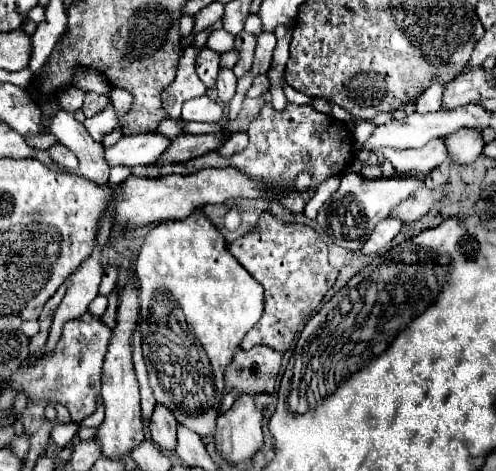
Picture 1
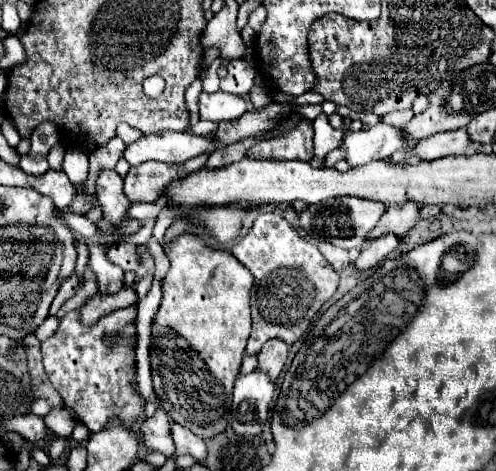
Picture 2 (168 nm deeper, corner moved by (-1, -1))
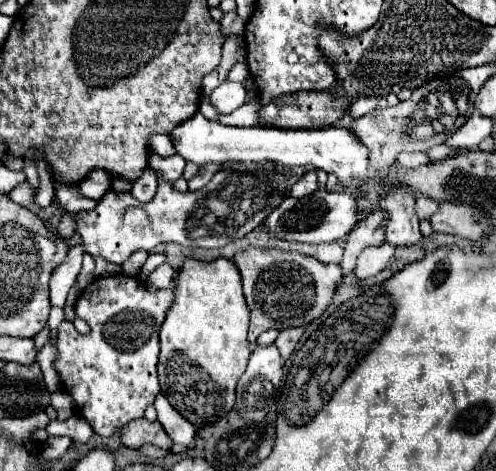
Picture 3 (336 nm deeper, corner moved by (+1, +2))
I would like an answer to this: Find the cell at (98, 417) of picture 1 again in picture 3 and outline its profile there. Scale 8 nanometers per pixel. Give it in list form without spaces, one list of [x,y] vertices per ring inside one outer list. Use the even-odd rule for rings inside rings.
[[[72,415],[66,421],[50,421],[46,431],[49,436],[70,437],[74,443],[86,443],[94,433],[82,415]]]

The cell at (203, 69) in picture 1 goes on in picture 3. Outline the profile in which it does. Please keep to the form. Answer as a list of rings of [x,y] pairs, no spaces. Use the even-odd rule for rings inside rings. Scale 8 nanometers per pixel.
[[[226,13],[220,21],[220,27],[222,27],[224,39],[228,39],[230,35],[242,35],[244,33],[244,19],[238,13]]]

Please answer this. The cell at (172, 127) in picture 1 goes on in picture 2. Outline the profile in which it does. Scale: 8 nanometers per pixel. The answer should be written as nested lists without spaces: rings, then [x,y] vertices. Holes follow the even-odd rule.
[[[200,120],[196,126],[188,126],[188,132],[194,132],[194,134],[202,134],[202,136],[210,136],[210,134],[214,134],[218,130],[218,124],[212,124],[212,122],[204,122],[204,120]]]

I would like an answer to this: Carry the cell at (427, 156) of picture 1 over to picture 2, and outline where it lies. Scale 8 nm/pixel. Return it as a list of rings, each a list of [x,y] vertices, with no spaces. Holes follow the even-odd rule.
[[[460,128],[454,132],[434,134],[434,136],[422,140],[416,148],[406,150],[406,152],[416,154],[422,160],[436,160],[436,158],[444,158],[450,154],[466,154],[470,144],[472,144],[472,140],[468,136],[468,130]]]

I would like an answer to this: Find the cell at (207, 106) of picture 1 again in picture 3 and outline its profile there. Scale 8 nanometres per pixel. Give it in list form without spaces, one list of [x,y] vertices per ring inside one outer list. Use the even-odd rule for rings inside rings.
[[[224,81],[220,87],[216,87],[210,95],[210,103],[212,107],[222,113],[222,115],[228,115],[232,113],[234,109],[238,109],[240,105],[246,103],[246,89],[242,83],[230,83],[230,81]]]

